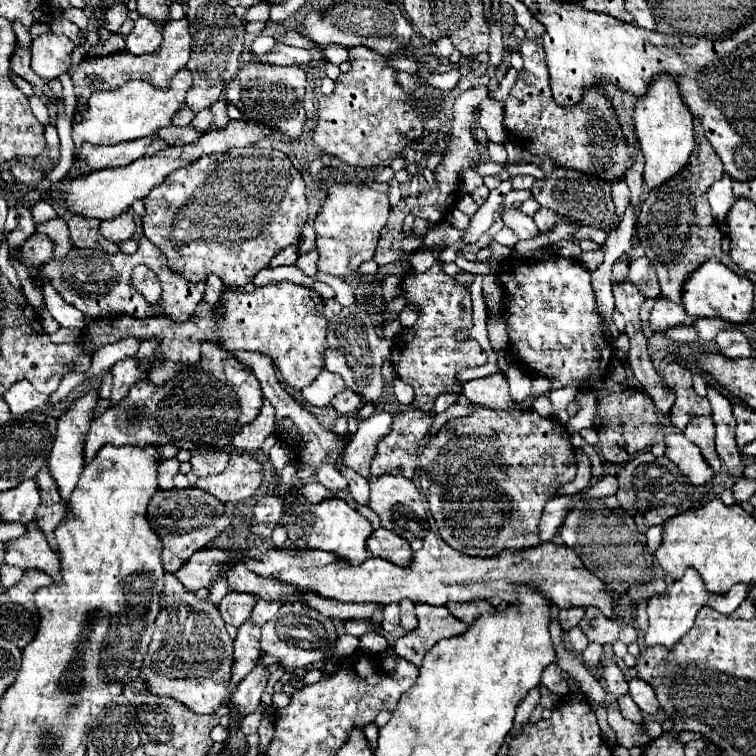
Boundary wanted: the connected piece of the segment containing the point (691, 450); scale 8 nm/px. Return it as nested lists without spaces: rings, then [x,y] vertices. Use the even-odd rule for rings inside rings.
[[[668,433],[666,435],[666,457],[680,467],[680,471],[694,483],[704,485],[710,483],[714,477],[714,471],[706,465],[706,461],[700,455],[700,449],[688,441],[682,433]]]

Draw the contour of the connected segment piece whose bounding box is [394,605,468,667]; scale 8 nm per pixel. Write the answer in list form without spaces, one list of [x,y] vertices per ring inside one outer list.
[[[416,605],[416,617],[418,617],[416,631],[398,637],[394,643],[394,651],[400,657],[412,661],[416,667],[420,667],[426,651],[434,647],[440,639],[462,635],[468,629],[468,625],[450,615],[446,607]]]

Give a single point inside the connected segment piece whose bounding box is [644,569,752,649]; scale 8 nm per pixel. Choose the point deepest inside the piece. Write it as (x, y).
(671, 615)

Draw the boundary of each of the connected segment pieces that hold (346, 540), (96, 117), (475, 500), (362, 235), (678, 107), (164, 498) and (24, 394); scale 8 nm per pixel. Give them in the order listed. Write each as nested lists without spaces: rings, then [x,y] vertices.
[[[298,457],[290,459],[282,473],[278,475],[278,497],[286,497],[286,513],[282,515],[280,525],[288,533],[288,541],[296,549],[322,549],[332,551],[334,555],[350,561],[352,565],[360,565],[366,555],[366,539],[372,533],[370,521],[362,517],[358,511],[354,511],[346,501],[342,499],[326,499],[320,503],[310,503],[306,497],[302,497],[300,489],[296,487],[296,473],[298,473]]]
[[[180,69],[166,89],[158,89],[152,81],[134,79],[118,89],[110,91],[94,91],[88,99],[88,111],[84,113],[82,123],[74,125],[72,137],[76,143],[76,151],[84,141],[94,145],[116,145],[120,141],[132,141],[138,137],[146,137],[156,133],[158,129],[172,125],[174,113],[178,113],[180,105],[184,105],[186,91],[192,85],[192,73],[188,69]]]
[[[478,409],[468,417],[460,417],[454,419],[450,423],[450,427],[442,427],[438,431],[438,435],[434,439],[428,441],[428,445],[422,449],[422,459],[418,463],[418,485],[420,485],[420,493],[426,497],[428,501],[428,509],[436,521],[438,533],[440,537],[450,543],[454,549],[468,553],[470,549],[482,549],[484,553],[500,553],[506,549],[514,549],[514,551],[522,551],[522,549],[530,549],[540,545],[540,535],[538,535],[538,525],[540,525],[540,515],[542,509],[546,505],[546,501],[550,501],[558,489],[570,481],[574,481],[576,477],[576,457],[574,457],[574,447],[570,443],[570,435],[566,431],[566,427],[556,419],[556,417],[540,417],[534,409],[526,409],[526,411],[494,411],[494,409]]]
[[[334,185],[328,189],[328,199],[314,221],[318,241],[318,271],[330,273],[338,279],[356,277],[358,267],[374,257],[380,231],[386,225],[390,207],[388,195],[360,185]]]
[[[660,75],[654,81],[654,85],[650,85],[648,95],[636,101],[634,127],[646,159],[644,185],[648,189],[664,185],[666,181],[682,173],[682,169],[686,169],[690,155],[694,153],[694,147],[696,147],[694,133],[692,133],[692,119],[694,119],[692,113],[686,109],[686,105],[678,95],[678,87],[674,79],[668,75]]]
[[[188,487],[188,489],[158,489],[148,505],[148,523],[154,533],[162,541],[162,565],[168,573],[178,571],[182,563],[190,559],[190,555],[210,541],[214,541],[220,533],[228,529],[228,507],[214,495]]]
[[[26,379],[14,383],[4,399],[14,415],[24,415],[24,413],[34,411],[36,407],[42,407],[44,403],[48,403],[48,397],[38,393],[34,389],[34,385],[30,385],[30,381],[26,381]]]

